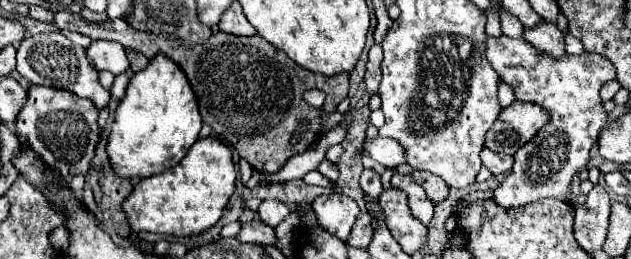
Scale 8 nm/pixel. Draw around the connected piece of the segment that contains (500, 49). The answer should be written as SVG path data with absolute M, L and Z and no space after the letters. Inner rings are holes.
M487 35L485 57L497 71L499 79L513 89L516 100L535 103L549 113L549 121L539 129L537 137L533 137L513 155L513 171L495 189L493 199L507 209L535 203L543 197L555 197L571 203L567 191L571 179L583 167L587 167L589 151L595 145L599 131L607 123L607 111L603 109L599 89L603 83L615 79L615 65L607 57L589 51L583 55L563 55L555 59L533 49L523 37L511 39L505 35Z

